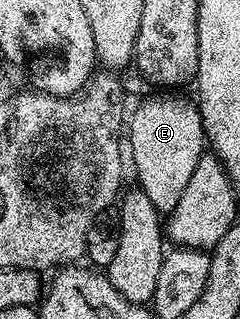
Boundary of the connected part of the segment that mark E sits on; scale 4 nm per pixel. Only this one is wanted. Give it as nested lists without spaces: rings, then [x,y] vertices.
[[[186,96],[143,99],[135,116],[128,121],[128,139],[136,156],[137,187],[148,194],[159,214],[176,210],[176,204],[184,195],[184,186],[188,186],[188,178],[192,178],[192,170],[196,170],[196,162],[200,162],[207,147],[197,103]]]

